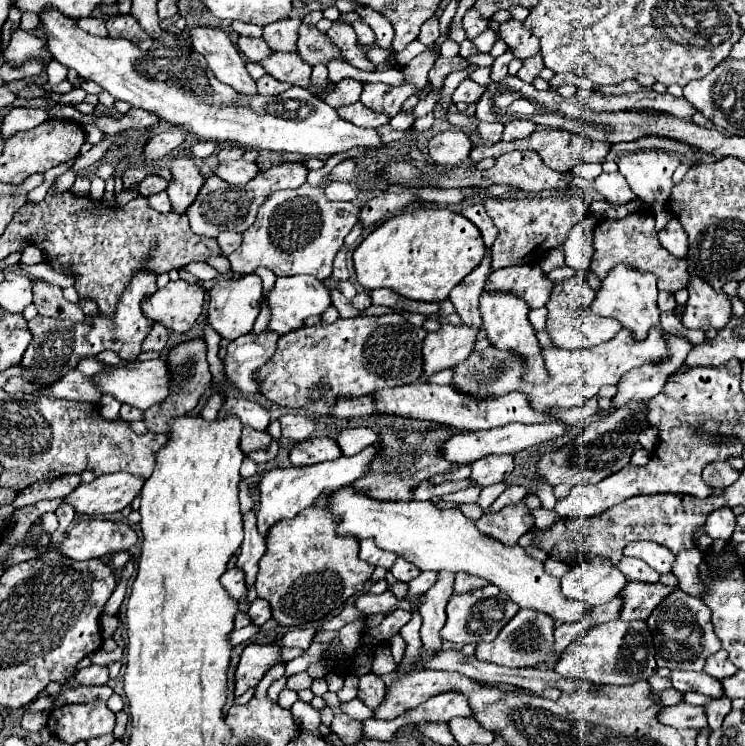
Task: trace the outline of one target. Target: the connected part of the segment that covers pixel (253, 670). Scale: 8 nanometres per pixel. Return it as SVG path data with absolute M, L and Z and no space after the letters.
M249 643L239 659L235 669L235 695L243 695L247 689L255 687L267 669L281 661L277 645L257 645Z

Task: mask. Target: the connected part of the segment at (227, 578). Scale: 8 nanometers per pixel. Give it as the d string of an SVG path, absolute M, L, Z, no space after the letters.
M227 569L223 575L221 575L221 585L223 589L229 593L231 599L241 599L241 595L245 593L245 579L243 579L243 573L239 569Z

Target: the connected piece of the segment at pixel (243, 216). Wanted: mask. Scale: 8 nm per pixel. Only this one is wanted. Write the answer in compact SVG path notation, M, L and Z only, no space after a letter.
M283 163L283 165L277 165L277 167L271 167L267 171L257 173L257 177L253 177L243 187L233 187L233 185L225 183L223 179L219 179L217 175L211 175L203 183L195 203L187 211L191 229L197 235L205 235L205 237L217 237L225 229L243 233L245 229L249 229L253 225L257 209L269 193L273 193L277 189L295 189L295 187L299 187L301 183L307 181L307 173L309 173L309 169L307 169L305 163Z

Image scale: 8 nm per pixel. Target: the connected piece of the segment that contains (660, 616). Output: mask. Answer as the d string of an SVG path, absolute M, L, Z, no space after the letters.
M675 589L673 593L669 593L651 611L645 623L653 635L657 667L701 671L705 665L705 659L721 649L721 641L713 631L709 607L705 607L705 603L701 603L699 597L693 597L681 589Z

